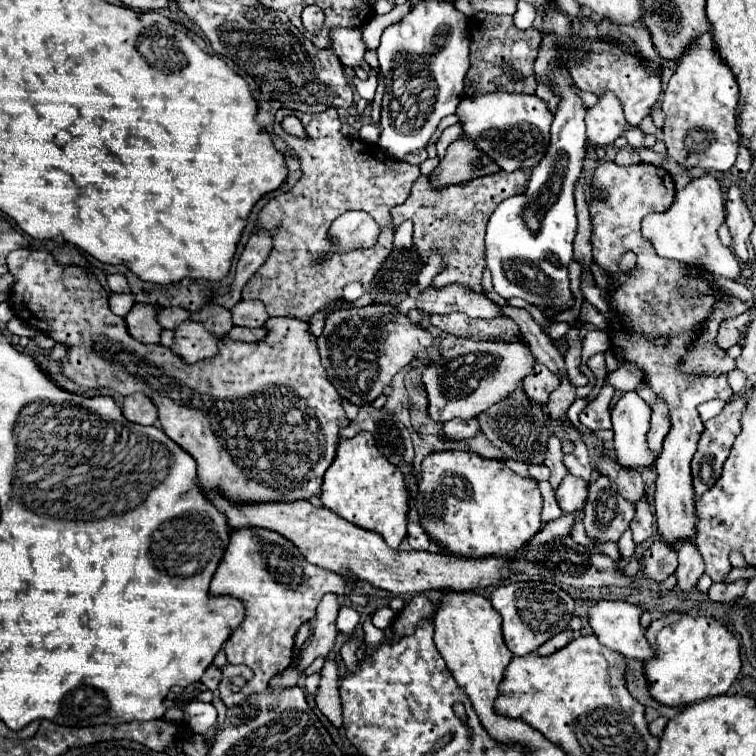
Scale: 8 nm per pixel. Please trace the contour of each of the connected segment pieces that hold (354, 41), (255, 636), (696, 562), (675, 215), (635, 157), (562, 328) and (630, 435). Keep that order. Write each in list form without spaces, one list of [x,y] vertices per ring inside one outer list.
[[[335,29],[335,33],[331,33],[331,39],[331,49],[345,67],[357,69],[363,65],[367,49],[361,39],[361,29]]]
[[[233,529],[231,545],[211,581],[213,595],[233,595],[247,603],[247,615],[239,629],[225,643],[231,665],[247,665],[255,677],[247,687],[263,693],[273,675],[283,673],[295,651],[297,629],[315,617],[315,609],[325,593],[335,593],[339,607],[345,605],[345,585],[337,573],[311,565],[291,541],[269,529]]]
[[[691,539],[675,541],[673,547],[679,553],[679,567],[675,571],[677,585],[683,593],[687,593],[703,575],[703,559],[701,559],[701,555]]]
[[[713,175],[695,177],[689,185],[675,193],[669,209],[661,213],[649,213],[643,217],[643,237],[653,245],[655,253],[663,259],[687,261],[691,265],[705,267],[721,277],[743,281],[743,263],[737,255],[719,241],[717,229],[725,223],[725,195],[721,183]]]
[[[625,147],[625,149],[617,151],[615,163],[619,163],[619,165],[635,165],[635,163],[639,163],[639,153],[633,151],[631,147]]]
[[[553,323],[551,327],[547,327],[545,329],[545,333],[547,333],[547,337],[549,339],[553,339],[553,341],[557,341],[557,339],[561,339],[565,333],[567,333],[567,329],[569,329],[571,325],[567,325],[567,323]]]
[[[623,393],[611,409],[611,421],[615,431],[615,455],[625,467],[643,469],[653,465],[651,451],[647,449],[647,431],[651,421],[651,407],[639,397],[639,393]]]

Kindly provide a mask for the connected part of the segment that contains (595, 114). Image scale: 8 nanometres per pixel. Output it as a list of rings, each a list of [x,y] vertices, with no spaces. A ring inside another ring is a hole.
[[[613,93],[599,95],[599,103],[587,109],[587,141],[589,145],[607,147],[621,137],[631,125],[623,115],[623,107]]]

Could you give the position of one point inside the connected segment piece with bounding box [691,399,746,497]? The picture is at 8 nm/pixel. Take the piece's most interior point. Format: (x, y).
(715, 443)

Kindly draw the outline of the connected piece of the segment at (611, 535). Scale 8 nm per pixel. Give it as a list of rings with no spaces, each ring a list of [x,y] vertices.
[[[599,475],[591,487],[585,503],[583,525],[591,539],[595,541],[619,541],[635,515],[635,505],[615,489],[615,483]]]

